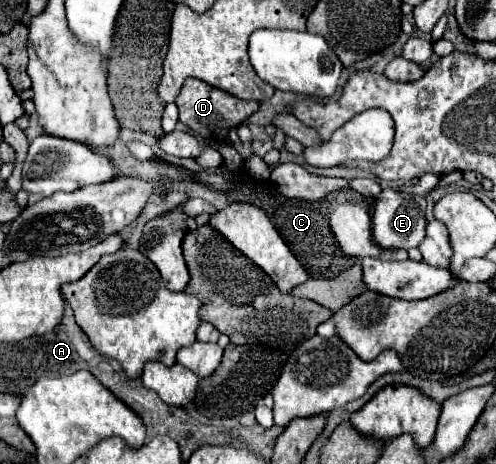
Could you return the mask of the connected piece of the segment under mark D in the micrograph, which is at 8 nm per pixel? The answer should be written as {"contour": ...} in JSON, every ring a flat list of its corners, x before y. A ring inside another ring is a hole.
{"contour":[[188,77,184,81,182,91,176,97,176,105,178,105,178,111,180,111,180,121,184,125,188,125,192,129,192,133,198,135,198,137,210,137,210,135,216,135,218,129,238,127,244,119,248,119,258,109,258,101,238,99,238,97,234,97,234,95,222,91,222,89,210,87,208,83,200,81,200,79,194,79,194,77]]}

